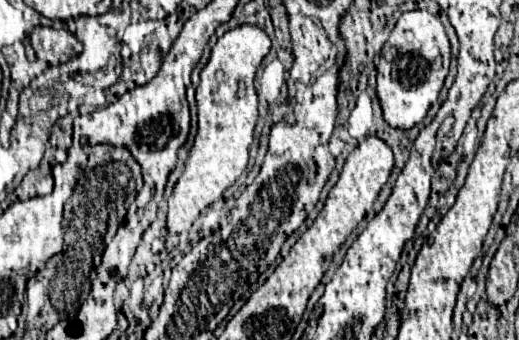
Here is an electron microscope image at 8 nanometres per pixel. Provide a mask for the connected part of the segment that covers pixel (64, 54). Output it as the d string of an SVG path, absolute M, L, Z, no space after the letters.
M34 26L30 32L30 44L36 52L38 60L46 60L48 64L64 64L76 54L80 54L82 44L68 30L54 30L46 26Z

